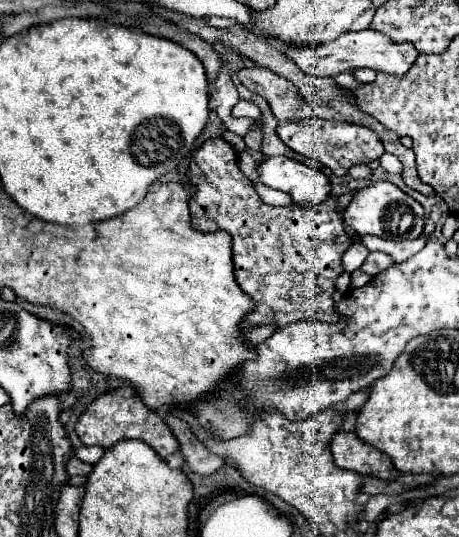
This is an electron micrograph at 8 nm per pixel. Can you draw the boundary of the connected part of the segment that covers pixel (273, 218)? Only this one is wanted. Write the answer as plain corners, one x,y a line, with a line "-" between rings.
223,137
205,141
191,159
189,165
189,181
195,189
189,199
191,211
191,227
201,233
227,231
233,237
233,263
235,263
235,279
239,287
253,299
255,307
245,315
241,329
275,325
277,329
287,327
289,323
299,321
323,321
323,323
341,323
343,315
335,311
335,281
345,273
343,269
343,253
353,245
343,219
337,207
337,197
329,195
317,207
273,207
263,203
263,199
253,189
251,179
247,179
239,169
239,155
231,143

